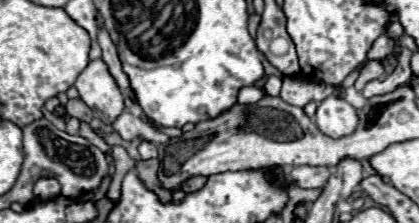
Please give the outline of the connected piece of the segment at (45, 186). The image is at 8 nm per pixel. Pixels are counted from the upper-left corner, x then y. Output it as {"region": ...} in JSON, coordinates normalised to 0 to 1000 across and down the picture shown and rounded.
{"region":[[[93,807],[79,843],[79,870],[88,897],[122,897],[146,870],[146,834],[136,825],[136,807]]]}

